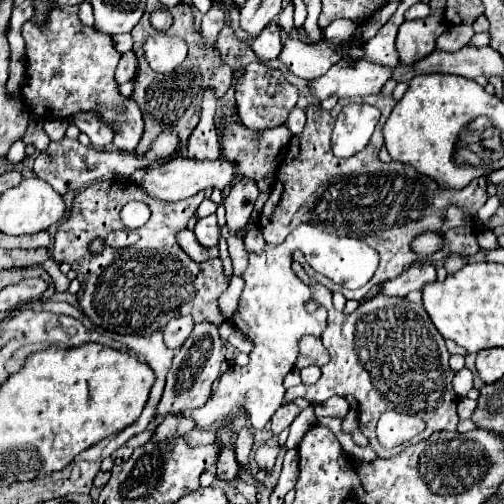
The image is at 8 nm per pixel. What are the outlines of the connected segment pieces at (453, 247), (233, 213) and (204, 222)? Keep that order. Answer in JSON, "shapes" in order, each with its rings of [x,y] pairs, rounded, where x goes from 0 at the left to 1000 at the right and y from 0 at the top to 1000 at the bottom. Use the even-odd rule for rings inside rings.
{"shapes":[[[[728,190],[720,198],[700,198],[748,210],[756,218],[756,238],[748,246],[748,258],[740,262],[740,278],[720,294],[720,302],[696,310],[696,313],[669,313],[657,302],[657,262],[665,250],[665,238],[673,222],[688,210],[688,198],[673,198],[669,214],[641,218],[633,206],[609,214],[609,250],[593,270],[581,270],[569,306],[562,321],[550,333],[550,357],[534,385],[534,397],[522,409],[514,448],[522,460],[522,472],[534,484],[558,484],[593,444],[621,444],[641,452],[657,464],[677,468],[704,468],[712,476],[724,476],[732,488],[740,488],[752,508],[756,524],[744,540],[744,548],[732,556],[728,567],[712,575],[685,575],[677,571],[677,583],[685,591],[716,595],[736,567],[748,560],[772,556],[804,540],[815,524],[835,520],[823,504],[812,496],[812,480],[819,468],[859,456],[871,460],[883,429],[879,421],[891,409],[907,409],[923,421],[923,444],[883,460],[883,492],[859,508],[851,508],[851,520],[879,520],[895,504],[911,508],[938,508],[954,496],[946,468],[946,417],[966,401],[966,357],[942,353],[915,377],[875,373],[863,357],[851,349],[831,345],[819,329],[808,325],[760,325],[748,313],[752,294],[762,288],[760,246],[784,210],[784,198],[776,190]],[[546,381],[554,385],[546,405]]],[[[482,353],[474,361],[466,361],[454,377],[454,385],[446,389],[446,417],[450,417],[450,452],[454,464],[462,468],[478,468],[478,460],[486,456],[498,417],[502,417],[502,401],[510,397],[514,377],[506,357],[498,353]]],[[[419,425],[419,429],[411,429],[411,433],[391,437],[387,468],[391,468],[391,480],[395,480],[403,492],[423,492],[423,488],[431,488],[431,472],[435,472],[431,429]]]]}

